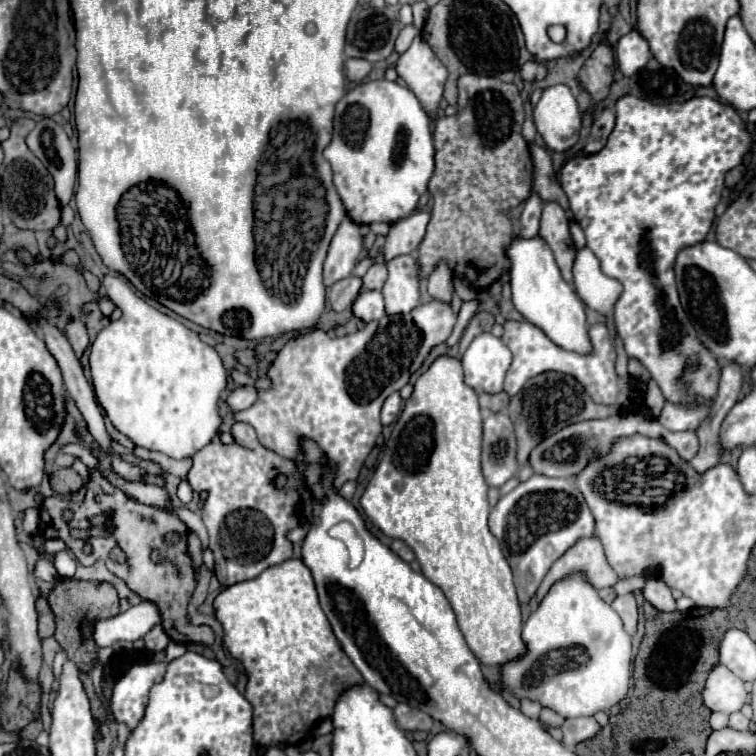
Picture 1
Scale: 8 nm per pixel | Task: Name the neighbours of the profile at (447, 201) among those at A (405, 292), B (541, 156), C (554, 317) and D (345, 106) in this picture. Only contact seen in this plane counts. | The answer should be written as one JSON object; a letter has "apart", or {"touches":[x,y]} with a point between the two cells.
{"A":{"touches":[417,268]},"B":{"touches":[533,166]},"C":{"touches":[506,254]},"D":{"touches":[434,156]}}

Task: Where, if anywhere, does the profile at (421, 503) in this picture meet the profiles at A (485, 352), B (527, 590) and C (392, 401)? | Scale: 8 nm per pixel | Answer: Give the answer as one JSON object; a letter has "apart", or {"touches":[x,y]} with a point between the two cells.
{"A":{"touches":[463,378]},"B":{"touches":[508,564]},"C":{"touches":[399,414]}}

